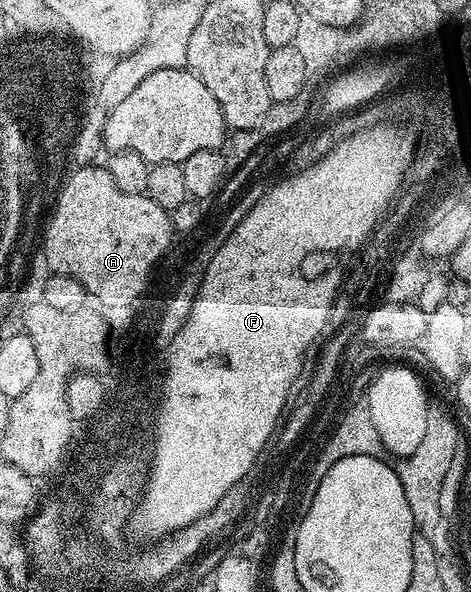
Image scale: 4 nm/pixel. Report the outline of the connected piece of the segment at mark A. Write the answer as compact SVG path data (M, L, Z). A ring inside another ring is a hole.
M97 164L83 165L73 170L75 173L65 178L58 191L57 200L52 206L52 212L48 217L50 226L46 229L46 265L50 268L51 274L63 273L72 279L76 279L85 286L87 294L91 298L95 297L98 301L110 301L117 303L120 299L136 298L139 290L144 288L146 275L148 271L152 271L152 262L159 255L166 255L167 250L171 248L170 237L172 238L172 226L170 223L170 213L165 209L161 209L156 203L152 203L152 199L145 195L128 195L125 191L120 191L120 187L116 187L116 183L112 183L112 175L105 167L99 167Z

